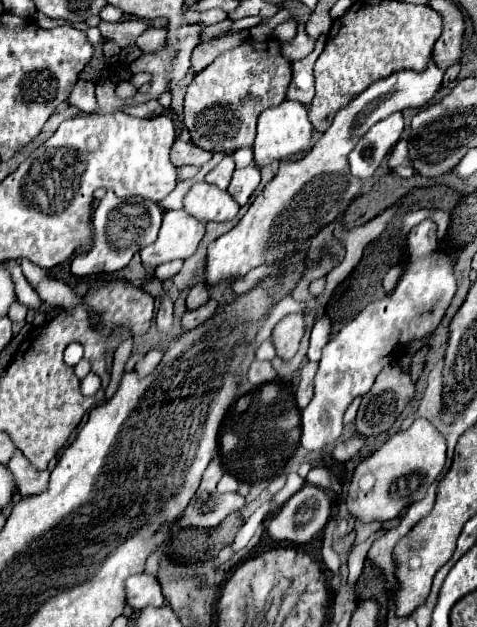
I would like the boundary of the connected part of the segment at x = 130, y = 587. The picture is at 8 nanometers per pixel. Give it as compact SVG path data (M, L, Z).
M149 573L131 575L125 581L125 593L127 593L127 605L131 605L133 609L143 609L147 605L159 607L165 603L159 581Z

